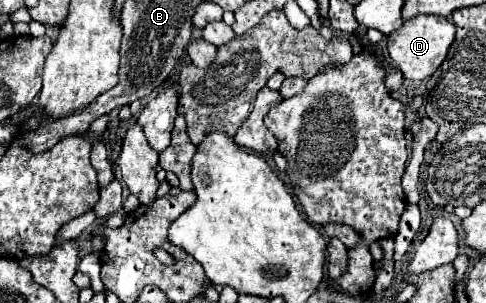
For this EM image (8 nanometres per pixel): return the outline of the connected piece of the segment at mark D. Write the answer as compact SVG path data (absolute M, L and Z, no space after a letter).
M415 16L405 20L401 28L387 36L387 50L393 64L401 70L407 80L427 80L445 60L449 46L455 38L455 26L443 16Z

